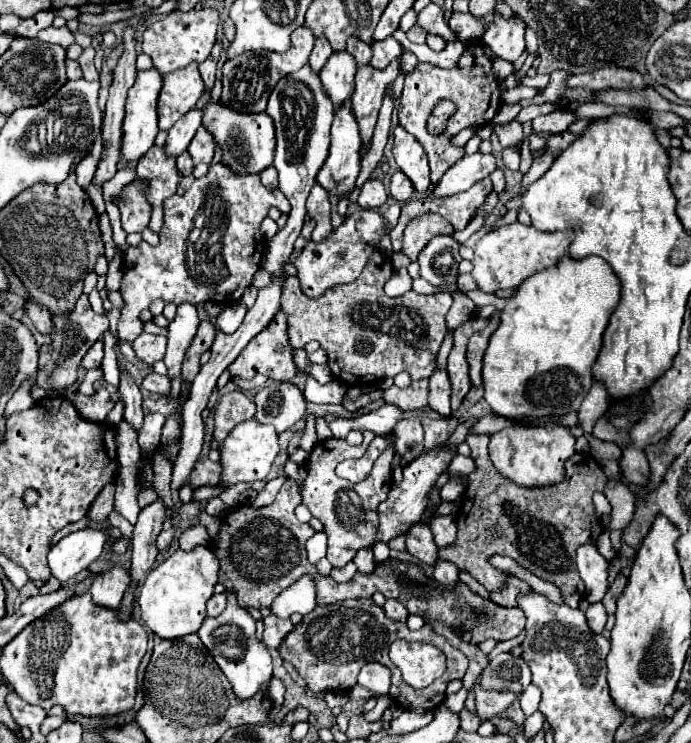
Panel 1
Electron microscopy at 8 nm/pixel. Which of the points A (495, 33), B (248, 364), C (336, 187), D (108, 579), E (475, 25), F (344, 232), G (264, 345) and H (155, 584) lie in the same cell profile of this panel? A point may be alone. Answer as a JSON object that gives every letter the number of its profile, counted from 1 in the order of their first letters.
{"A":1,"B":2,"C":3,"D":4,"E":5,"F":6,"G":2,"H":7}

